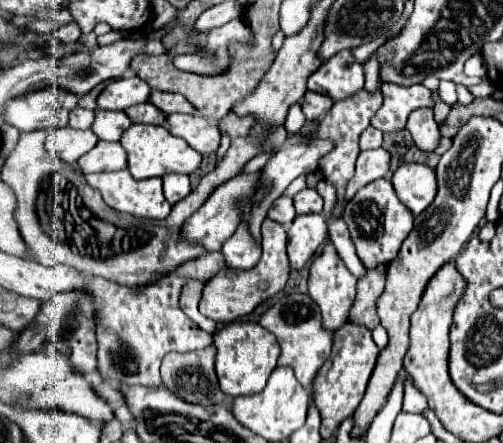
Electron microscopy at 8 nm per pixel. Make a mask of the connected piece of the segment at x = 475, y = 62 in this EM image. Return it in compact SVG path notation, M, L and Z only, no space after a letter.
M473 55L473 57L465 63L465 73L467 73L467 75L485 77L485 75L487 75L487 65L485 65L485 59L483 59L481 55Z

